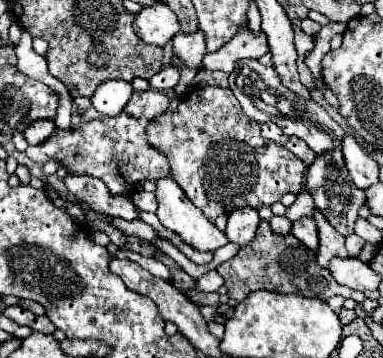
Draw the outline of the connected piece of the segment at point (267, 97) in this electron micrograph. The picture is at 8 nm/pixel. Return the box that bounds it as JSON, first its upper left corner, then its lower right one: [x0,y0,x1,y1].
[230,59,344,153]

